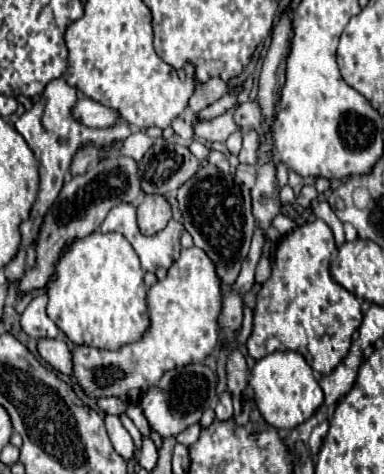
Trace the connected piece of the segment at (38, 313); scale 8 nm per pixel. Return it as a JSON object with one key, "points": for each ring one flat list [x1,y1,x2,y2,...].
{"points":[[38,295,30,301,30,305,26,307,26,311,22,313,22,329,26,335,30,335,32,339,42,339,42,337,58,337,60,329,56,327,56,323,46,315,46,295]]}

